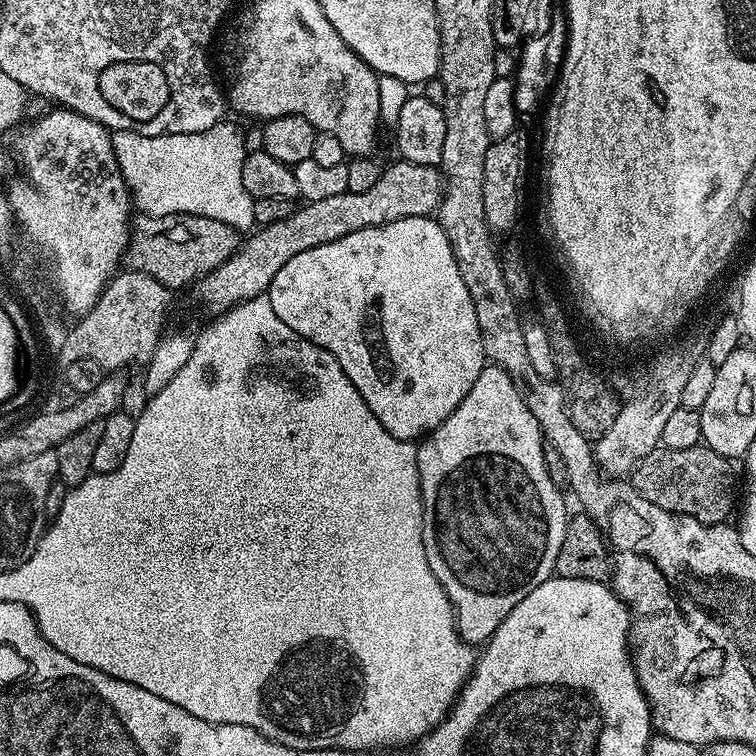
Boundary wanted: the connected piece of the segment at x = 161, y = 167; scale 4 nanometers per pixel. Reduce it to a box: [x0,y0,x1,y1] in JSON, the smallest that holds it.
[112,122,256,230]

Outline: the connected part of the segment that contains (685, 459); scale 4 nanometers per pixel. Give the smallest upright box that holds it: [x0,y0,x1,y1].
[634,444,738,524]

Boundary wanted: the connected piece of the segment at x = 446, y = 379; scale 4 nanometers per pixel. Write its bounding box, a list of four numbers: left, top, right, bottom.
[266,216,486,442]

